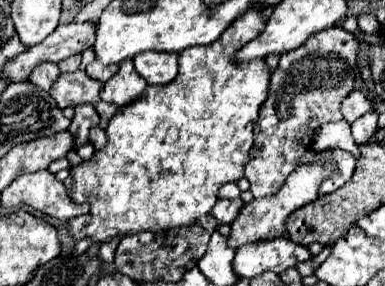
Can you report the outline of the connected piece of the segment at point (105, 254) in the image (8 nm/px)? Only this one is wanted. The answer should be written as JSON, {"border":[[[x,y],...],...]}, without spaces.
{"border":[[[116,237],[113,241],[109,243],[103,243],[100,246],[98,257],[106,263],[112,263],[114,261],[114,255],[119,244],[119,238]]]}

